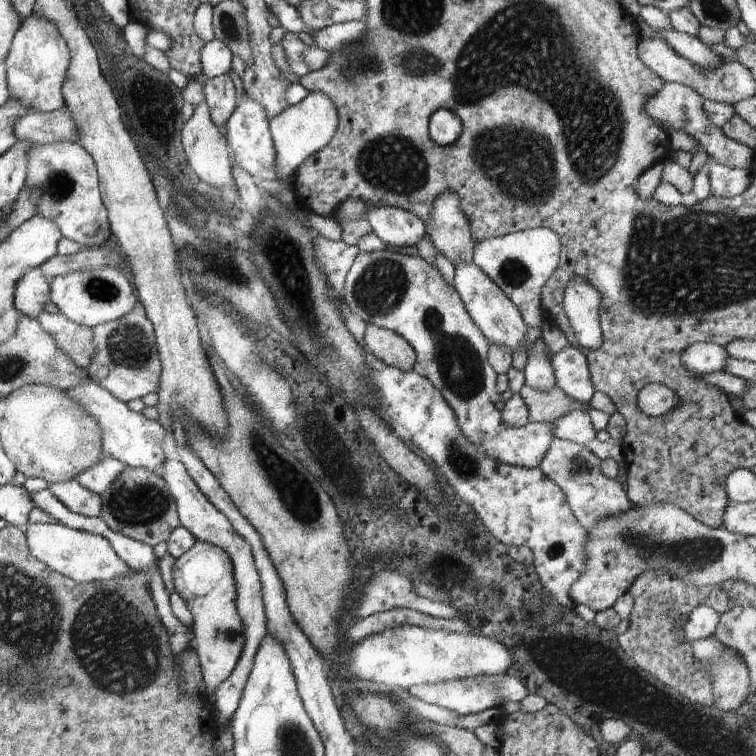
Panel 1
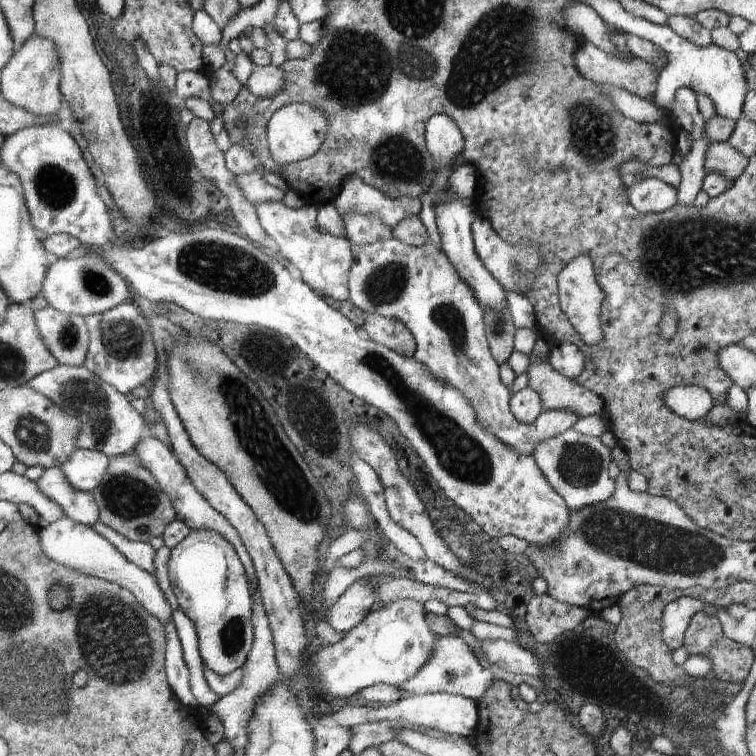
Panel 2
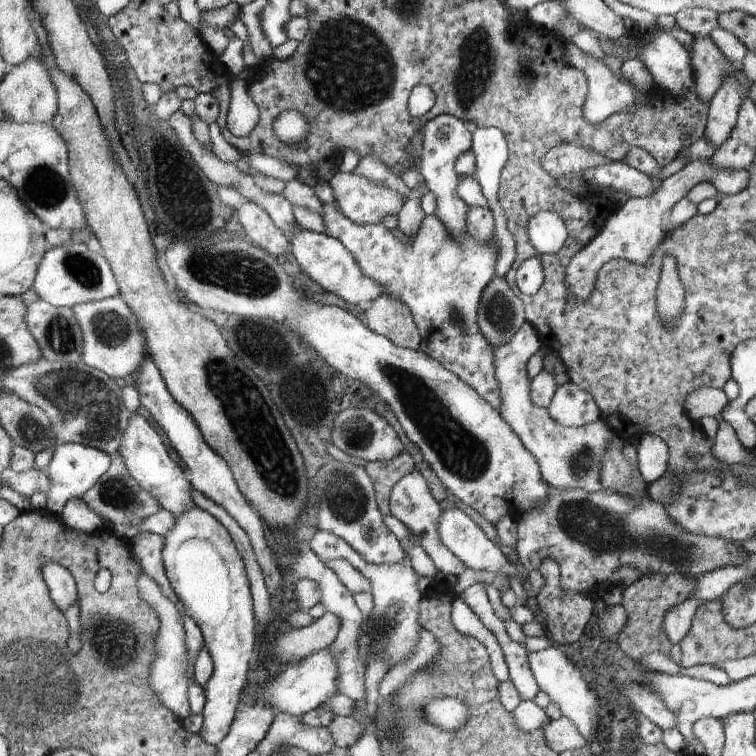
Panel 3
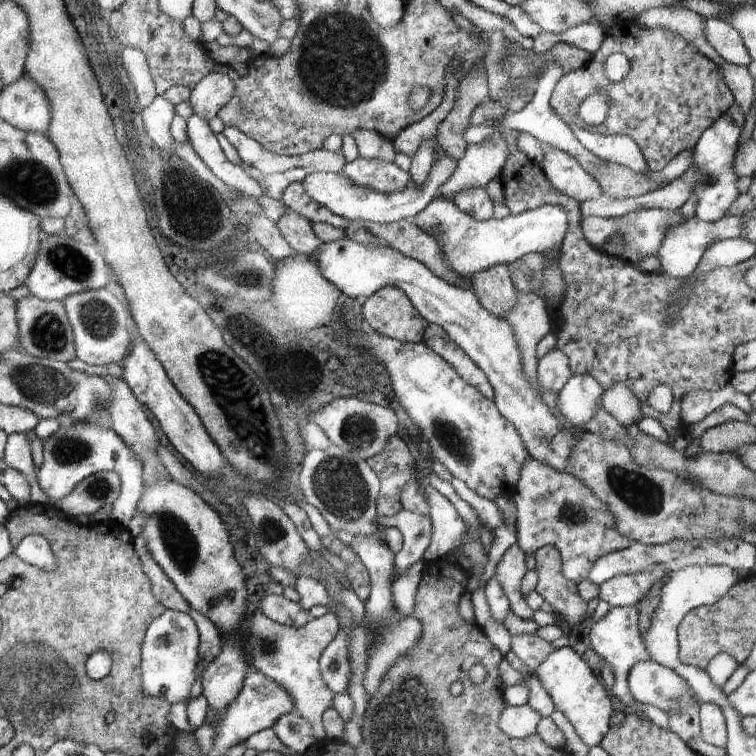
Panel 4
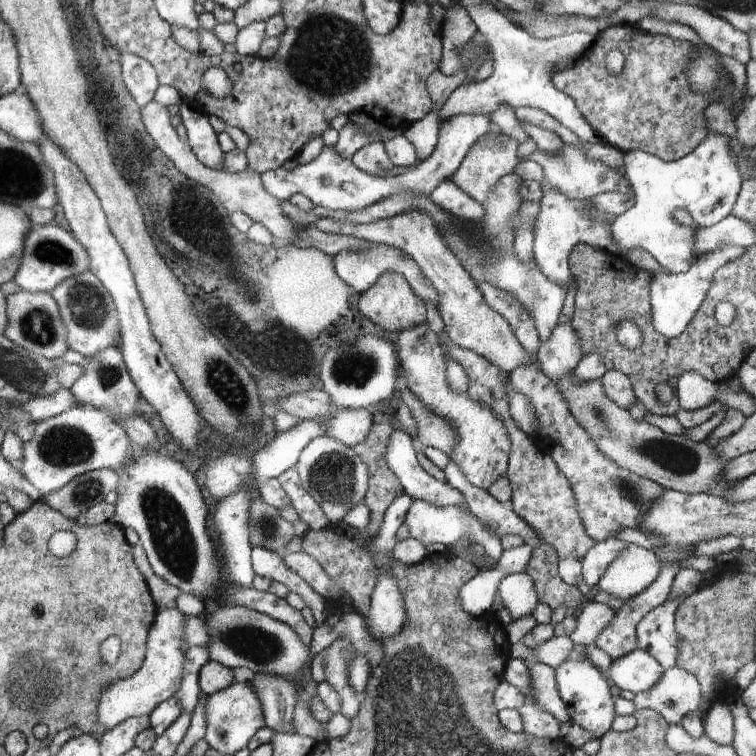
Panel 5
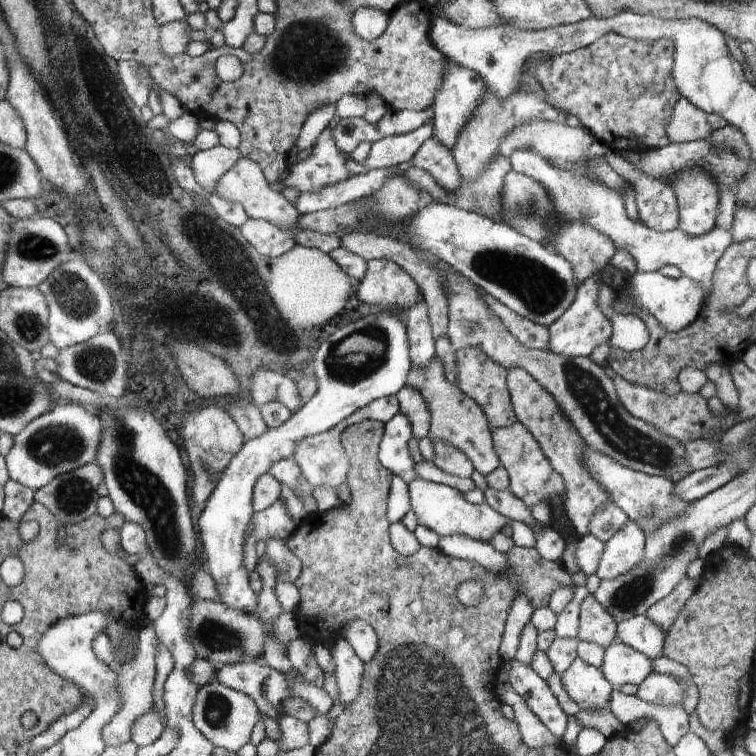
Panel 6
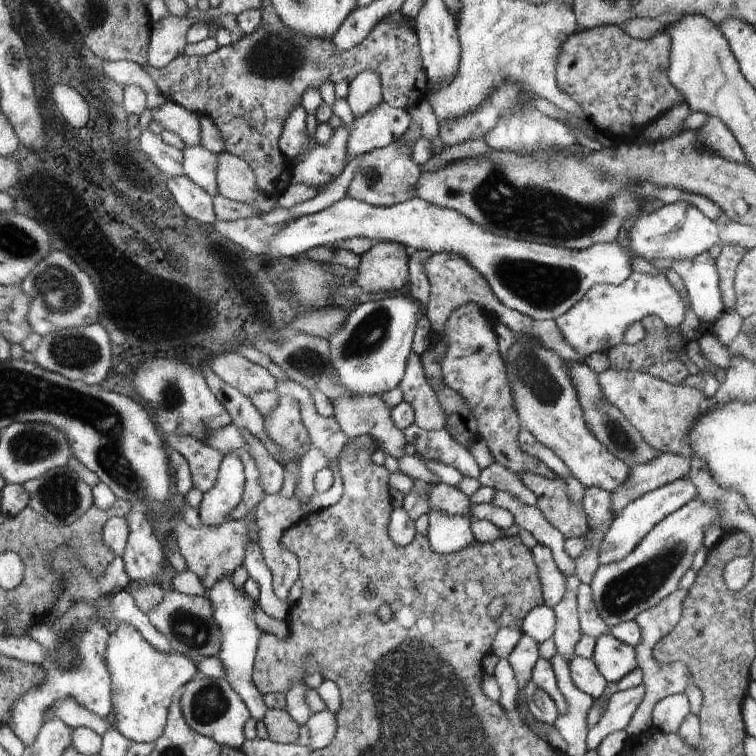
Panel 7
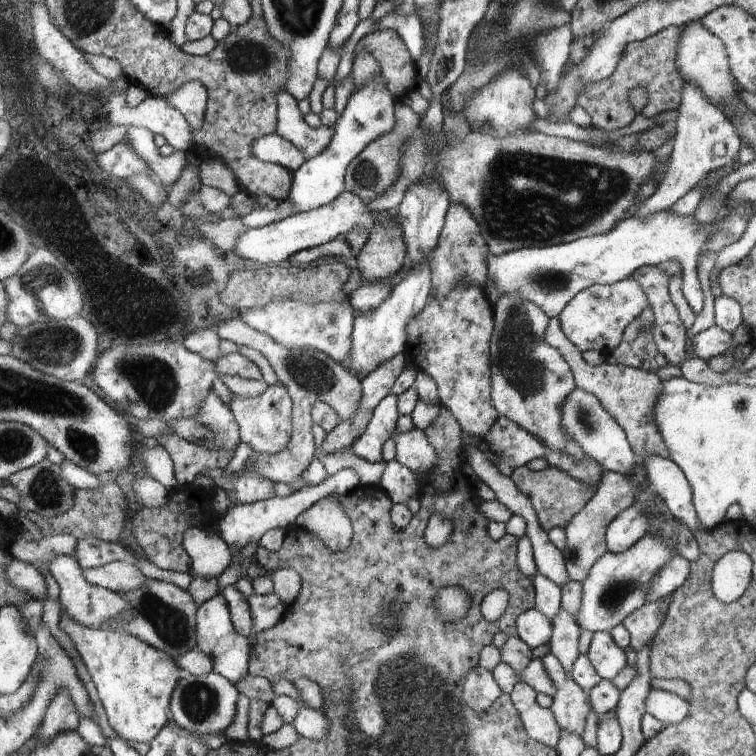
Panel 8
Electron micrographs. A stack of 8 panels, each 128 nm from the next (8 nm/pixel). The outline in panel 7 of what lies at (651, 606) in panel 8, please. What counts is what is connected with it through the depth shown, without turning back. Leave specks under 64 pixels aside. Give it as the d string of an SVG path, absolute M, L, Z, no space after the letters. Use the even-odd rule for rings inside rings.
M682 588L675 590L672 594L664 598L664 600L658 602L656 606L642 611L635 618L636 624L638 624L640 630L642 630L642 640L640 640L640 644L634 648L634 652L636 652L638 667L640 667L643 673L643 684L646 686L646 694L640 706L636 709L636 712L634 712L630 724L624 728L624 732L629 738L633 736L640 738L640 736L648 734L653 726L652 710L654 710L654 704L673 694L686 694L685 689L688 684L692 682L690 672L688 672L688 668L686 668L684 664L674 662L664 665L660 664L660 662L656 662L654 656L652 656L652 648L654 648L654 645L676 628L676 624L678 624L681 617L682 602L684 602L686 594L688 594L688 592L682 590Z

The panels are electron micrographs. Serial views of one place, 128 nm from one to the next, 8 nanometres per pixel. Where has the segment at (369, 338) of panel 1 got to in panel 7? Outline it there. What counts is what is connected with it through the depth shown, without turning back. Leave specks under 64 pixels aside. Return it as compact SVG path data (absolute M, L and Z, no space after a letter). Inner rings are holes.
M373 242L371 249L361 255L357 284L366 293L394 292L403 289L409 283L409 250L402 244L393 242Z

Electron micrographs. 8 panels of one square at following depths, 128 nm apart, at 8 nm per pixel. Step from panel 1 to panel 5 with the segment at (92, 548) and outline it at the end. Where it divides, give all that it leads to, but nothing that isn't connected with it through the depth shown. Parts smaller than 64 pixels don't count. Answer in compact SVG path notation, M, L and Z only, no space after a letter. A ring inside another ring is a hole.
M176 607L166 609L163 612L157 612L147 634L148 649L146 659L138 669L138 672L136 672L134 676L130 676L130 678L112 682L110 686L102 688L102 692L100 692L98 720L100 720L102 726L111 729L118 726L121 722L128 720L128 718L149 716L158 704L172 698L174 694L176 694L176 690L180 688L180 682L182 682L184 658L186 658L186 646L188 646L188 644L182 640L182 636L184 636L184 626L186 626L186 624L184 624L184 614Z

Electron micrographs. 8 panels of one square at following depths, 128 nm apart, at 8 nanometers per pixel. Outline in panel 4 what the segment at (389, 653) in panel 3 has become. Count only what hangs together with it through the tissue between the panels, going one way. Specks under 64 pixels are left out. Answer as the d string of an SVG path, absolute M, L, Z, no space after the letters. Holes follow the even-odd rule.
M401 510L394 516L377 515L378 528L394 527L400 531L403 538L402 550L394 558L394 580L404 574L414 562L423 560L426 548L432 540L432 522L426 514L414 514Z

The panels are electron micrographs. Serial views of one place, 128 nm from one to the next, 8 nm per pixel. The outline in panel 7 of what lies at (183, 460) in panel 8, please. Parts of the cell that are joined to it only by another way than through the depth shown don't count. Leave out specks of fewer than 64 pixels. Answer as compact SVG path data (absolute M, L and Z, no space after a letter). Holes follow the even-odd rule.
M237 448L234 449L234 454L242 460L246 482L244 484L242 502L229 515L231 521L244 518L246 514L257 508L258 504L268 496L264 492L264 488L260 486L260 472L258 472L258 468L256 468L256 464L254 464L249 452L246 452L244 448Z

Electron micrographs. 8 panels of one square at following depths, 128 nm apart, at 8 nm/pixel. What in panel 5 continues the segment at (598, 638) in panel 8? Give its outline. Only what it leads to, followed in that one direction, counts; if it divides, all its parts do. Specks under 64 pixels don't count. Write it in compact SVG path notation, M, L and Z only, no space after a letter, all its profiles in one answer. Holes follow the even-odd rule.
M636 649L614 660L607 676L621 690L630 690L634 695L651 689L664 674L665 669L653 656Z

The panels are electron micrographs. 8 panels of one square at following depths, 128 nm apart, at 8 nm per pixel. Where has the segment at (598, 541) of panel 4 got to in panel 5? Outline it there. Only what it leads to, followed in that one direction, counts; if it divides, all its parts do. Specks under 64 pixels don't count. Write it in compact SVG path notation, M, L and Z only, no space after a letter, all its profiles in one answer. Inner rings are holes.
M450 343L445 351L466 372L469 380L468 398L488 406L494 412L494 416L502 420L502 424L508 432L508 440L512 446L507 470L507 477L511 482L509 506L526 524L530 524L536 530L536 534L545 543L550 544L556 550L560 578L570 586L580 586L583 582L582 558L596 544L596 541L590 538L584 530L568 478L560 472L552 460L551 454L541 452L532 439L528 438L522 430L518 430L516 422L512 420L512 416L508 412L510 408L508 408L508 396L506 396L506 376L509 374L502 372L501 368L470 349L461 349Z

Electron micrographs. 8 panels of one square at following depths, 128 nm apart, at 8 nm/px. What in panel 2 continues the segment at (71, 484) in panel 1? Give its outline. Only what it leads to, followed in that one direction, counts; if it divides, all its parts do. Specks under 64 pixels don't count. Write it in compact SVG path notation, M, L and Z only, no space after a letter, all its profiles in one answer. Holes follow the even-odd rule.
M61 468L45 470L36 486L50 498L60 504L64 514L70 520L92 527L99 520L99 508L91 492L76 490L68 484Z

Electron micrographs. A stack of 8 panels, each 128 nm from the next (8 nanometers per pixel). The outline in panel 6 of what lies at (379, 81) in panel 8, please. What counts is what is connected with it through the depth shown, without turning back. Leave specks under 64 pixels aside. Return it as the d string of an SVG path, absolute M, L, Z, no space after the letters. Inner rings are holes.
M431 108L424 111L412 111L411 109L404 111L389 110L376 122L375 126L380 137L392 137L413 132L430 119L433 120L433 118Z

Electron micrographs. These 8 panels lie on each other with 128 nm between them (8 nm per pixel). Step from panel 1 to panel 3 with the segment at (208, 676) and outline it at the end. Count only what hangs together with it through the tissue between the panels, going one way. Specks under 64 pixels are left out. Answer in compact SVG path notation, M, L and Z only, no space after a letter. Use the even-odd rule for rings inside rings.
M190 506L188 512L182 512L175 518L174 528L168 530L164 538L162 562L170 586L182 602L186 614L200 627L207 654L211 658L212 675L203 686L206 692L206 704L203 710L203 723L198 734L206 744L218 746L230 730L240 692L246 684L246 676L254 659L252 650L257 640L257 624L254 618L253 600L244 561L238 554L230 533L222 526L222 523L209 512L204 512L200 507L194 508L194 506Z

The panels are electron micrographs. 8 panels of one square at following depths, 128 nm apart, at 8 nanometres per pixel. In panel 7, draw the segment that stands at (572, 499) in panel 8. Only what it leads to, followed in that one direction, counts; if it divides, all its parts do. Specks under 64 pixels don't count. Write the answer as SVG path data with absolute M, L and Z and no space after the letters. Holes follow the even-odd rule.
M522 474L521 481L538 498L538 508L548 522L566 539L588 536L589 528L583 506L570 502L566 484L560 477L548 480L538 474Z

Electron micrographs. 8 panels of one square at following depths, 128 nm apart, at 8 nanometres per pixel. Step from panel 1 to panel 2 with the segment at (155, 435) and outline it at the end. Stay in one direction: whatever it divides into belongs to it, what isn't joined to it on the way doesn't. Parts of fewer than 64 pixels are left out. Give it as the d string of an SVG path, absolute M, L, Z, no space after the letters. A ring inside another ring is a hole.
M54 366L52 370L34 376L30 382L26 382L23 386L32 388L32 390L44 394L46 398L50 398L64 414L70 414L70 416L82 420L82 428L76 438L78 449L100 451L108 457L124 456L130 452L135 453L136 444L150 430L151 424L145 422L145 419L123 394L120 394L114 386L100 380L94 372L90 372L85 366Z

